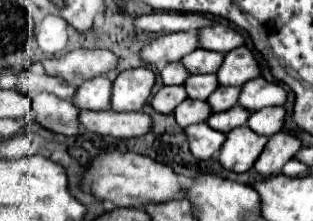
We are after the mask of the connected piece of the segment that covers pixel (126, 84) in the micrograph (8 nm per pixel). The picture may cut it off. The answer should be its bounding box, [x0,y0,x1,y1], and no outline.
[112,67,154,111]

